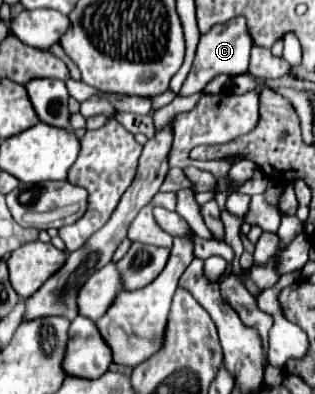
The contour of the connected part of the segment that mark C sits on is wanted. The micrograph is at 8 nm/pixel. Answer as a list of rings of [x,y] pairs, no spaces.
[[[243,17],[231,19],[229,23],[223,23],[219,27],[215,25],[209,33],[201,35],[193,67],[191,67],[179,95],[187,97],[187,95],[201,93],[205,89],[205,85],[217,75],[229,75],[229,77],[245,75],[249,71],[249,55],[251,55],[251,37],[247,35],[247,25],[245,25]]]

